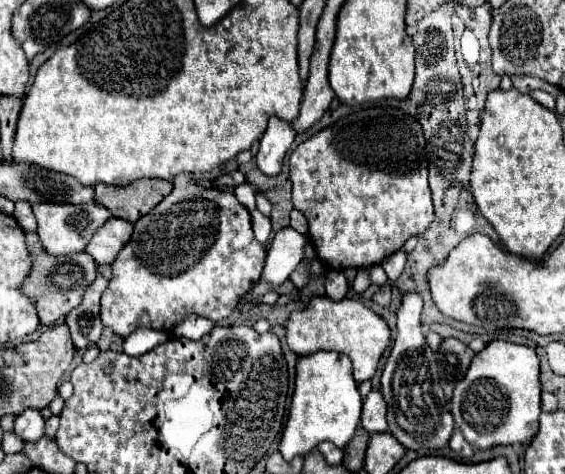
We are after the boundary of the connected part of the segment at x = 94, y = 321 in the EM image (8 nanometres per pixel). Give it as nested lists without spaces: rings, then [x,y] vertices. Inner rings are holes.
[[[98,274],[96,280],[84,292],[82,302],[66,316],[66,324],[70,328],[76,348],[88,348],[100,338],[100,332],[104,328],[100,320],[100,298],[106,286],[108,278]]]

